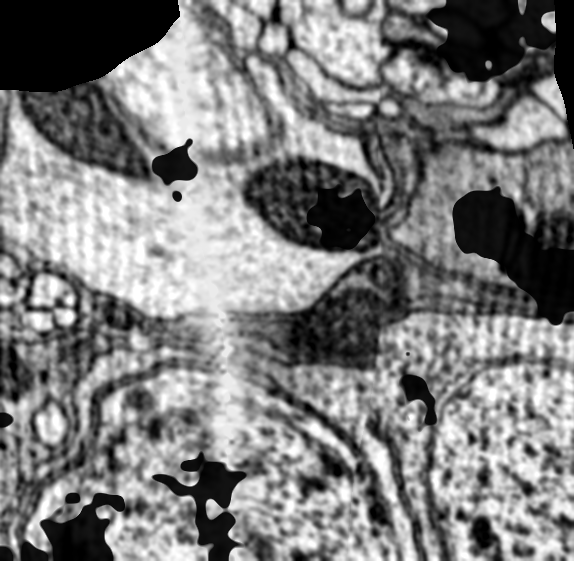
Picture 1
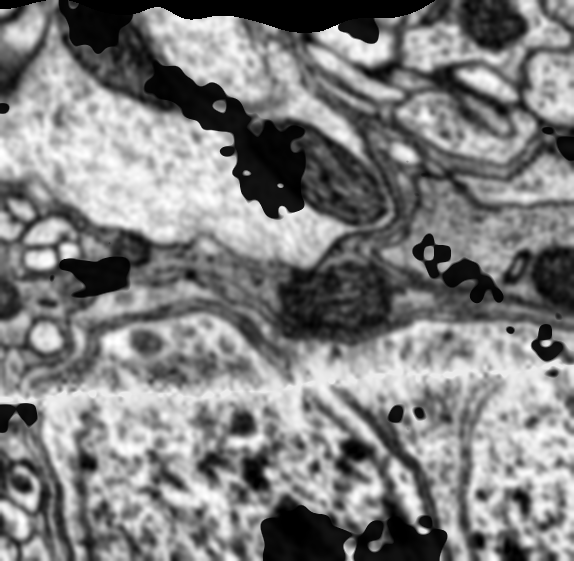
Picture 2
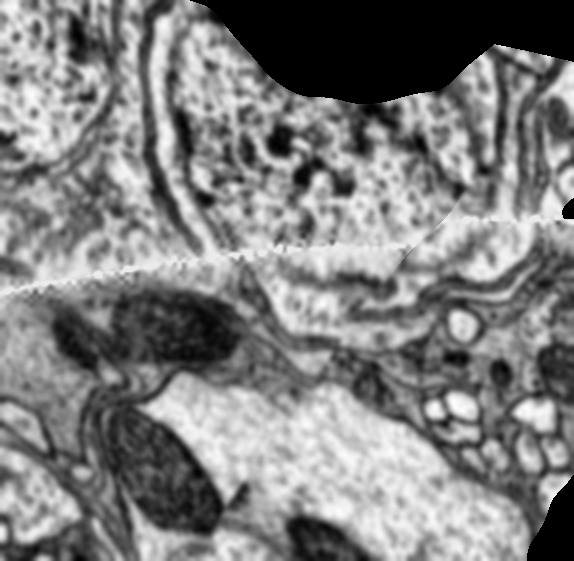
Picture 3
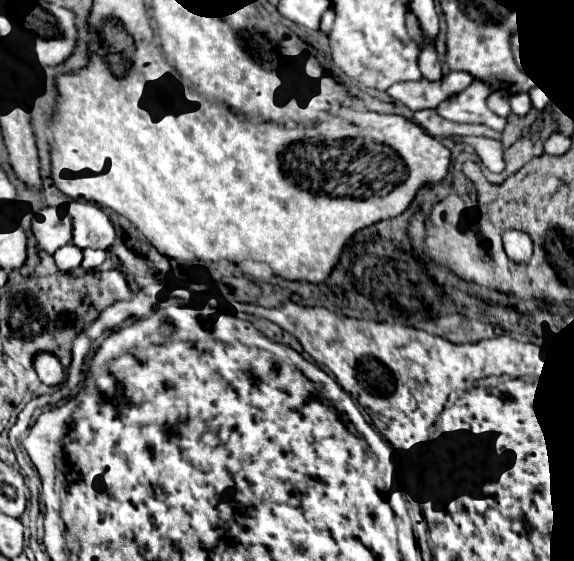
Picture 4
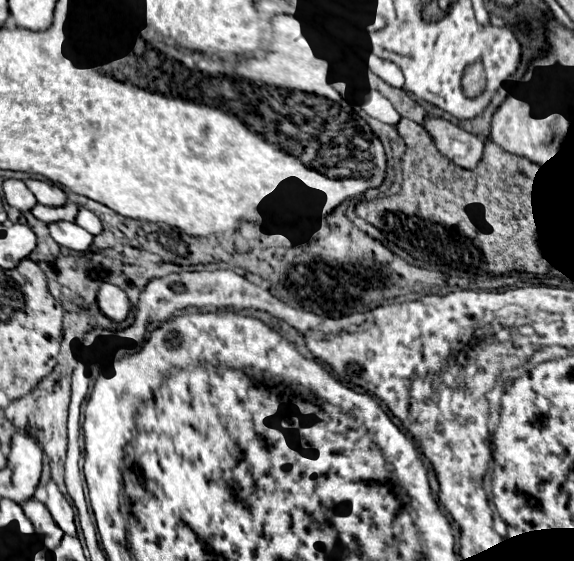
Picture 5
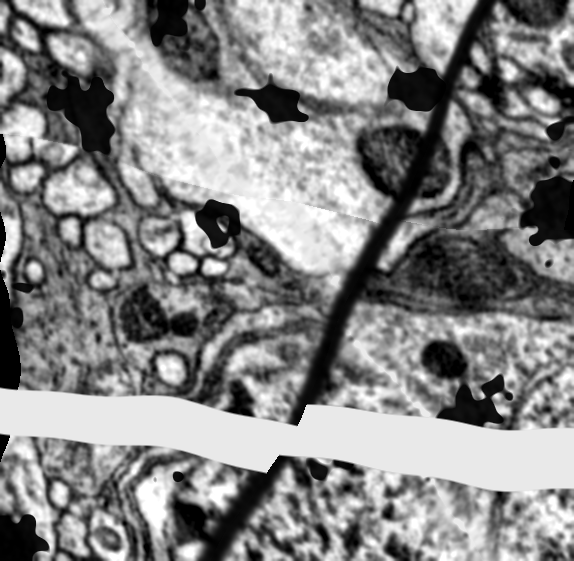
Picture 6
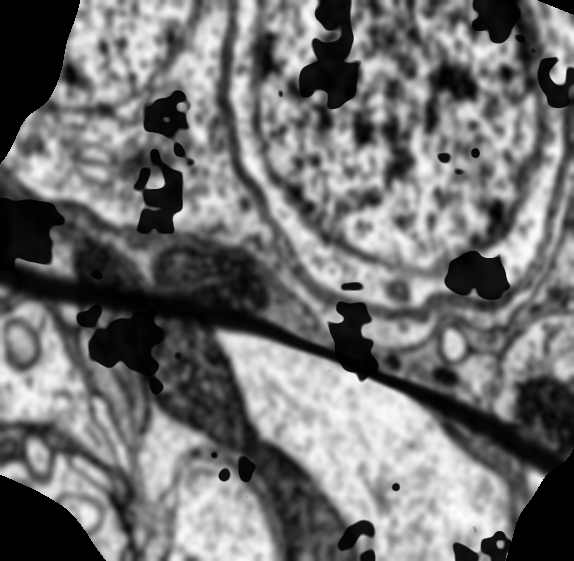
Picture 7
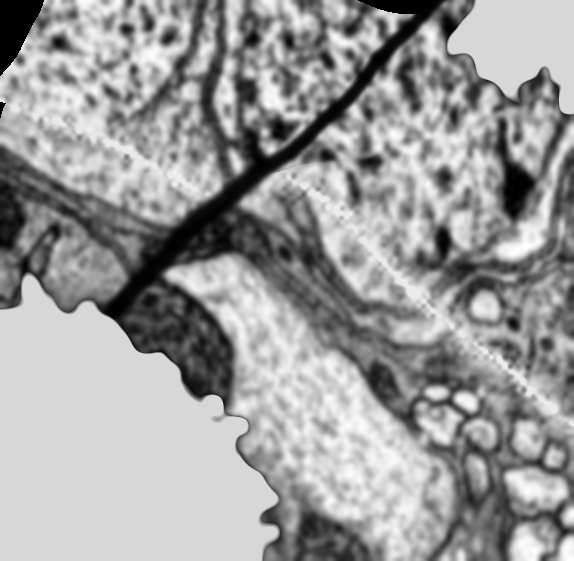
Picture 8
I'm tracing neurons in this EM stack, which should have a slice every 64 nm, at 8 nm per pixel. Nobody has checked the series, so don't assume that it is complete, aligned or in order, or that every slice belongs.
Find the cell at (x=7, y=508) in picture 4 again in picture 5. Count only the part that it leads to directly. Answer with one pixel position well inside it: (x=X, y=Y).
(x=61, y=510)

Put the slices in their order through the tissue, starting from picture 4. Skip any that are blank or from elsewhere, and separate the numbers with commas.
4, 6, 8, 1, 2, 3, 7, 5

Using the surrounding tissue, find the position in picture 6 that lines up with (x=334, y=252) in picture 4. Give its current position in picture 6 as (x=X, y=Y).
(x=417, y=248)

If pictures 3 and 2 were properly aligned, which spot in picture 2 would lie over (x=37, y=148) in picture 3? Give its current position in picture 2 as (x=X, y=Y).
(x=509, y=417)

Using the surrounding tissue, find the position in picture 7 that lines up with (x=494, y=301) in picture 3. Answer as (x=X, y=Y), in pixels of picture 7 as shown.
(x=490, y=323)

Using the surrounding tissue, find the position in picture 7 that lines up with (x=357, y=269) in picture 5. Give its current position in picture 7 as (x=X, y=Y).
(x=200, y=283)

